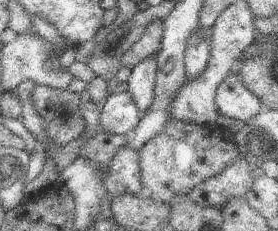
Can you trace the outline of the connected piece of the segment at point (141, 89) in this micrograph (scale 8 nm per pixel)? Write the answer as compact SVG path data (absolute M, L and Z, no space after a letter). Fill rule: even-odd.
M153 52L149 58L145 58L141 64L137 64L135 69L127 81L129 84L129 92L137 104L137 108L141 110L141 114L145 114L154 102L154 90L157 81L157 55Z

